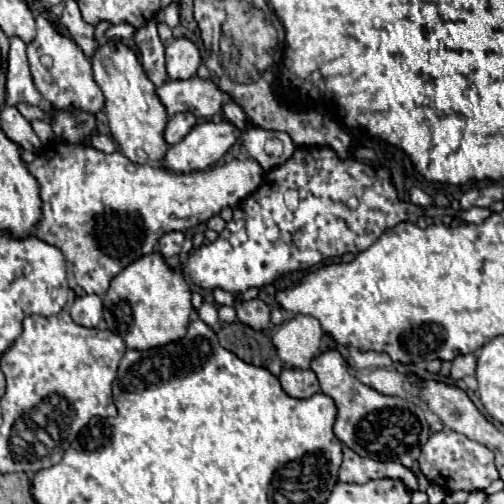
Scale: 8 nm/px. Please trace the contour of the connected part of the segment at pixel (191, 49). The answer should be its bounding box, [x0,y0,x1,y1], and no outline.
[165,37,201,79]

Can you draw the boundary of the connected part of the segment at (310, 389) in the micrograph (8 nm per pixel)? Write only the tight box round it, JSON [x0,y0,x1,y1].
[281,369,319,399]

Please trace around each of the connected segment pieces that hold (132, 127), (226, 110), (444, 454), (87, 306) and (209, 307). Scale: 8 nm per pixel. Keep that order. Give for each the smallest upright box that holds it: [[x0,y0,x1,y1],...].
[[91,43,169,165],[223,101,249,131],[419,429,499,491],[69,295,103,327],[199,301,219,331]]

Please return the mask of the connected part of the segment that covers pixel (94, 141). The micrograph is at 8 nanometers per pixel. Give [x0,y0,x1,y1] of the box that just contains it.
[87,133,115,153]

